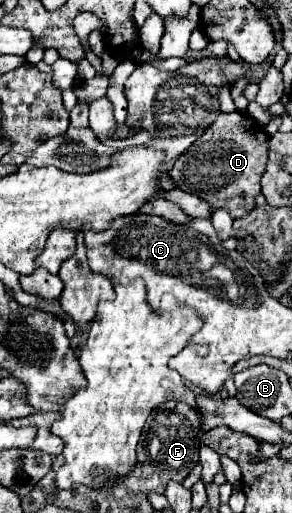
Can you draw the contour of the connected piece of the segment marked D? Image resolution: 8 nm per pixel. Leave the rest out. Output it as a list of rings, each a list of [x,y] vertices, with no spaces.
[[[221,112],[187,152],[177,158],[169,176],[177,188],[205,198],[215,210],[225,208],[233,218],[241,218],[255,208],[255,198],[261,192],[261,176],[267,164],[267,140],[267,132],[251,116]]]

